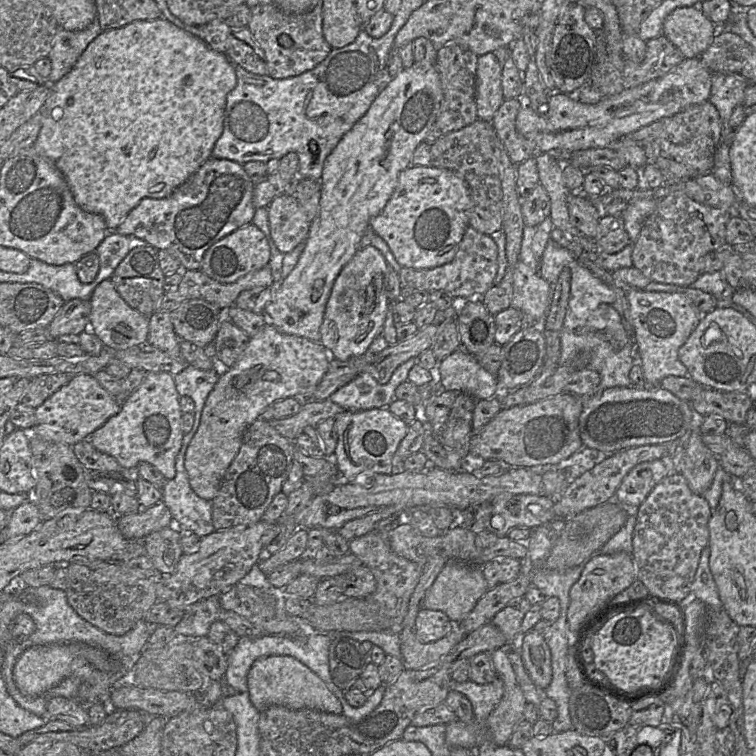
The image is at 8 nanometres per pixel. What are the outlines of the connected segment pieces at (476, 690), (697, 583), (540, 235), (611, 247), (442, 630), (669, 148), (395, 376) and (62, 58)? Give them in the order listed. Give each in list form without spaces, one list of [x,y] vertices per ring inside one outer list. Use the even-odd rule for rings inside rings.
[[[498,677],[487,684],[477,684],[472,680],[459,683],[451,679],[449,688],[468,698],[477,722],[485,722],[499,704],[504,693],[503,682]]]
[[[707,545],[700,554],[697,570],[691,584],[691,593],[712,610],[724,609],[717,586],[709,568],[710,548]]]
[[[546,218],[536,226],[525,225],[523,228],[519,259],[532,270],[536,270],[537,274],[553,229],[554,226],[550,218]]]
[[[602,214],[598,222],[594,244],[595,248],[608,254],[617,253],[629,245],[630,240],[623,218]]]
[[[421,608],[415,619],[416,637],[423,643],[433,643],[447,636],[454,623],[442,611]]]
[[[706,101],[659,121],[663,121],[663,131],[655,140],[644,145],[647,164],[656,166],[658,157],[664,157],[684,164],[689,170],[689,178],[697,178],[711,173],[714,165],[715,152],[722,139],[722,122],[716,107],[711,102]]]
[[[419,357],[408,359],[395,369],[385,384],[379,384],[367,372],[361,373],[332,393],[329,399],[348,411],[364,411],[373,408],[388,409],[389,404],[396,400],[396,388],[408,380],[410,369],[418,363]]]
[[[97,17],[86,29],[81,31],[58,28],[48,55],[51,61],[51,72],[47,83],[52,85],[67,74],[87,46],[102,32]]]

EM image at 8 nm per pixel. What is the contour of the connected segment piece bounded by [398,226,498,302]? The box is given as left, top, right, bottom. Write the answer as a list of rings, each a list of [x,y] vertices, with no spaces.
[[[468,226],[451,262],[430,269],[402,267],[398,275],[402,288],[445,291],[456,301],[462,302],[481,298],[493,286],[497,270],[498,249],[495,241],[490,235],[480,233],[473,227]]]

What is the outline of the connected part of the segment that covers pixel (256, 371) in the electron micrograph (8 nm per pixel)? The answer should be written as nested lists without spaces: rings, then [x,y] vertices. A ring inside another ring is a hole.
[[[270,323],[249,339],[237,362],[221,374],[209,393],[198,430],[185,454],[185,469],[192,490],[212,501],[220,483],[237,455],[247,428],[276,401],[295,395],[312,395],[329,365],[320,342],[281,332]]]

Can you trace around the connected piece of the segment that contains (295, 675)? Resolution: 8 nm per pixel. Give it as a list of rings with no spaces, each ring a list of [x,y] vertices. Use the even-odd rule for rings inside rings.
[[[268,656],[257,659],[247,675],[249,696],[255,708],[262,712],[270,706],[284,706],[293,710],[314,709],[343,714],[342,704],[327,684],[310,668],[292,656]]]

